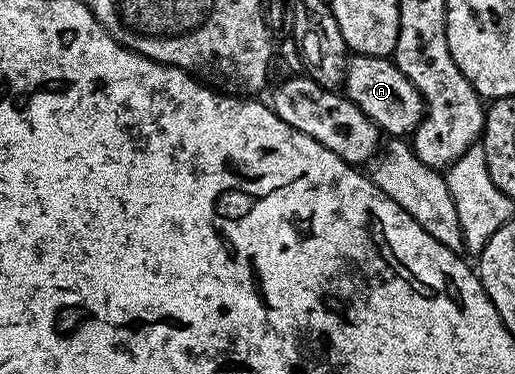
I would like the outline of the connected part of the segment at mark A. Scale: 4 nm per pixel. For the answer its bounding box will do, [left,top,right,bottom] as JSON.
[342,55,424,138]

